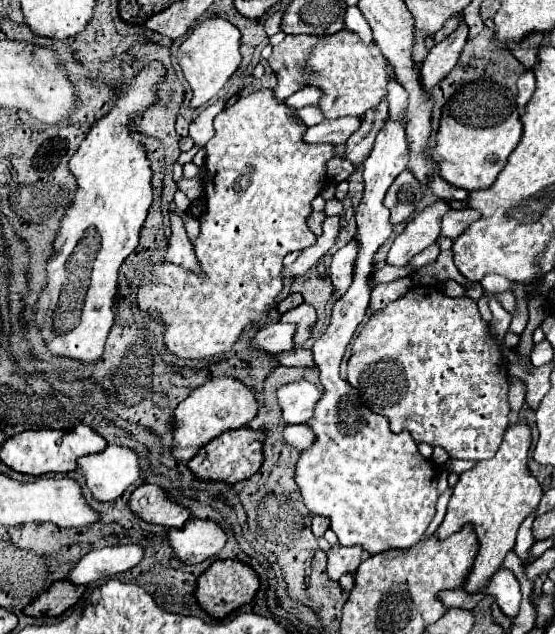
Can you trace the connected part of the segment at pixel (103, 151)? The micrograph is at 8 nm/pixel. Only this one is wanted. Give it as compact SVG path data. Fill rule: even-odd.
M154 61L148 67L140 71L136 79L130 83L130 91L126 95L120 95L112 107L112 111L102 117L98 123L94 123L88 137L82 141L78 151L68 163L70 173L76 177L76 195L66 209L60 229L56 233L56 239L52 243L54 253L46 263L48 283L38 293L38 301L32 307L34 321L40 327L40 333L44 337L44 343L52 355L70 357L80 361L82 365L94 365L104 351L106 337L114 325L114 305L118 295L118 267L122 261L136 249L138 245L138 233L146 219L146 213L152 203L152 169L146 159L144 147L132 137L130 121L132 115L146 111L156 101L156 85L164 79L164 67L162 63Z

